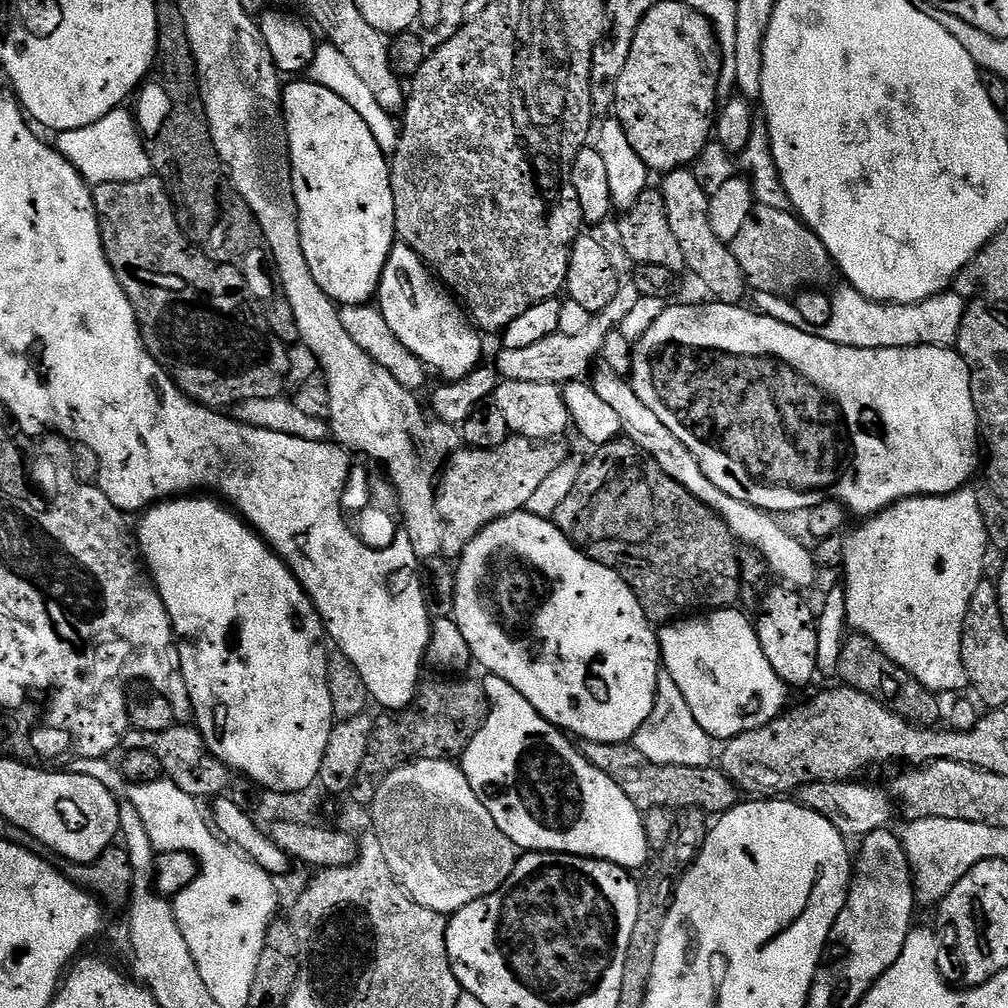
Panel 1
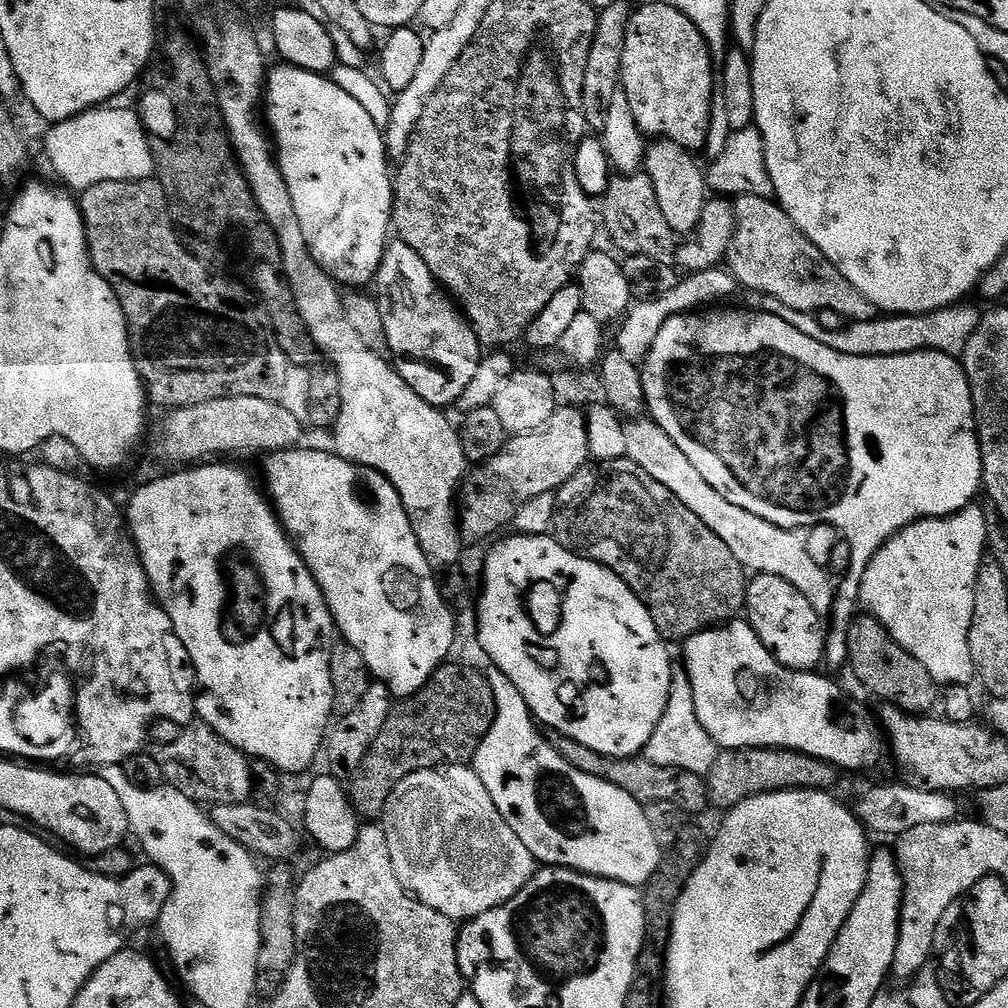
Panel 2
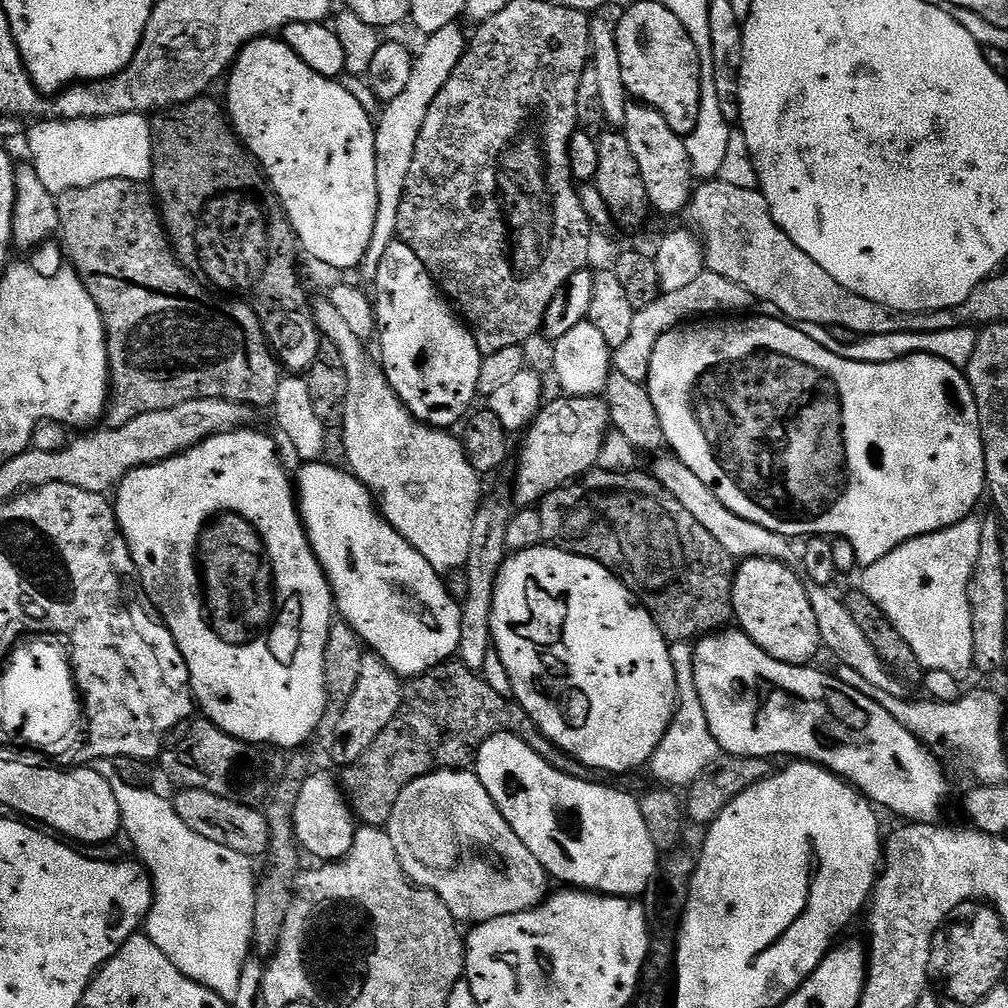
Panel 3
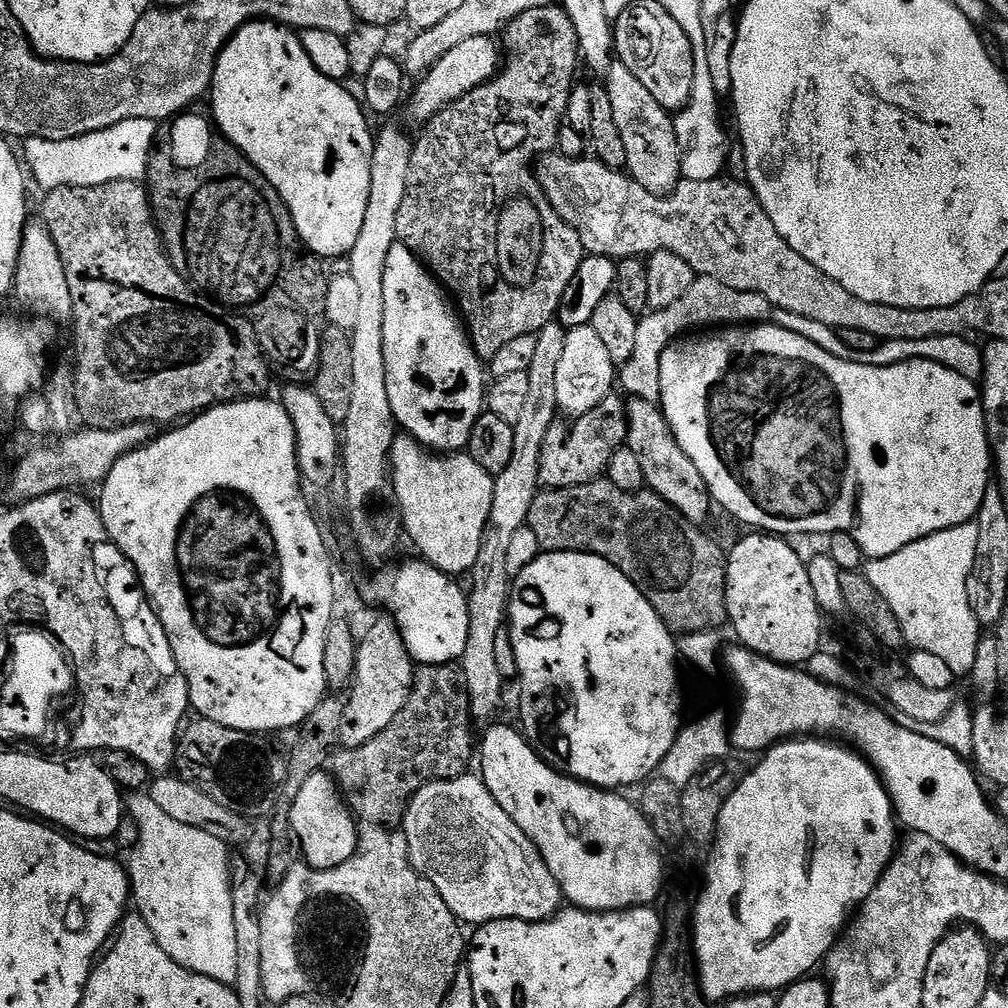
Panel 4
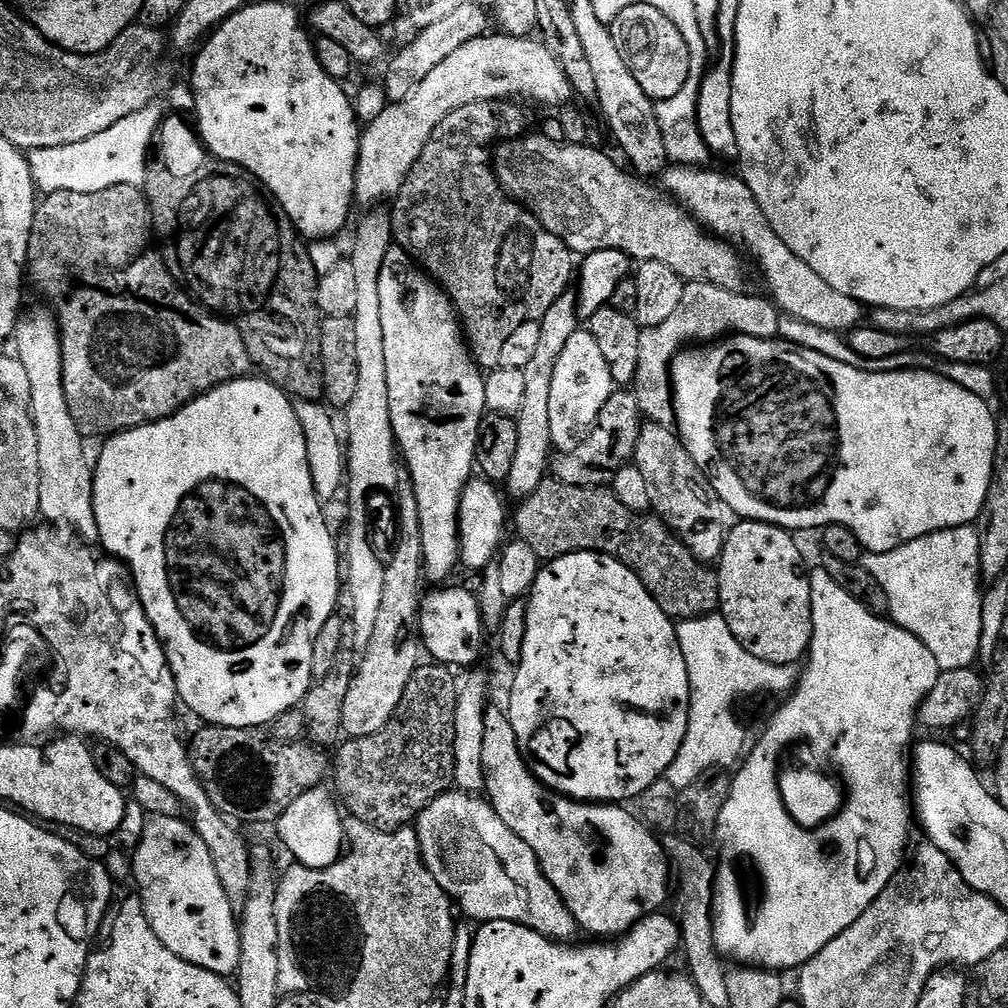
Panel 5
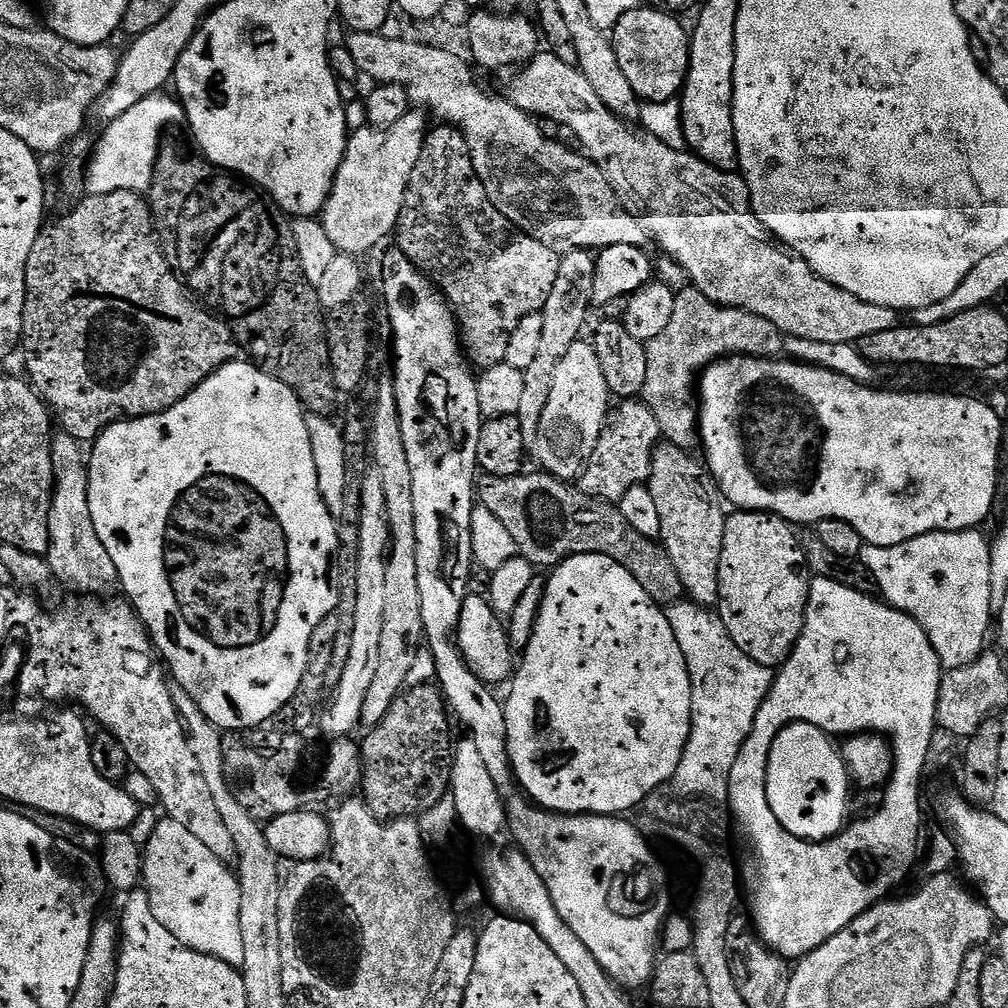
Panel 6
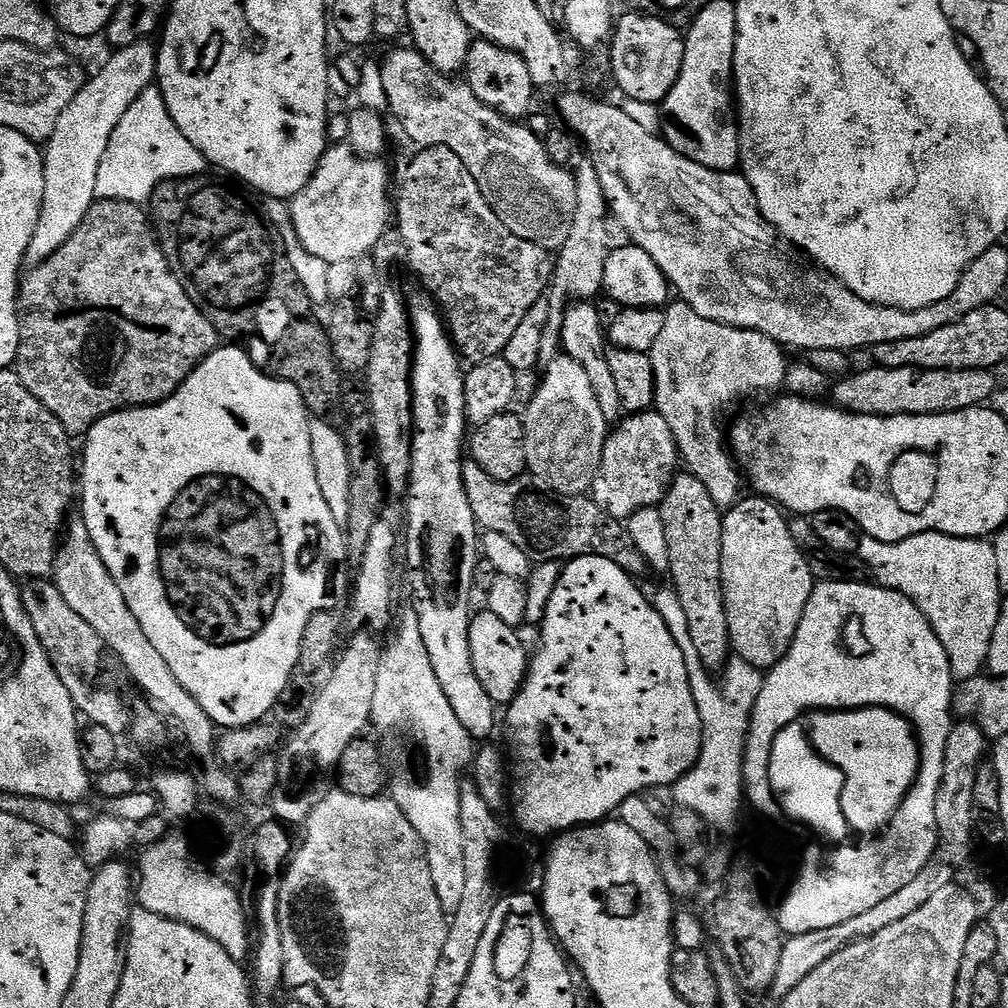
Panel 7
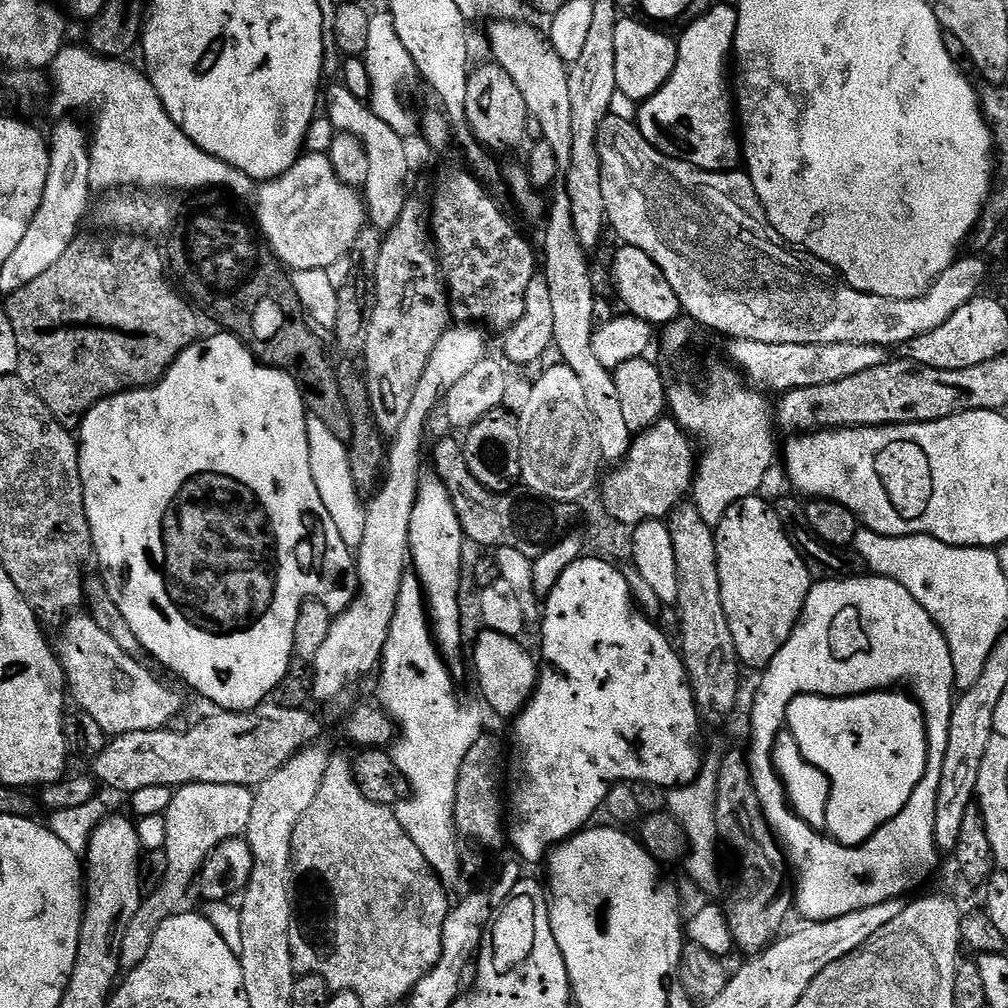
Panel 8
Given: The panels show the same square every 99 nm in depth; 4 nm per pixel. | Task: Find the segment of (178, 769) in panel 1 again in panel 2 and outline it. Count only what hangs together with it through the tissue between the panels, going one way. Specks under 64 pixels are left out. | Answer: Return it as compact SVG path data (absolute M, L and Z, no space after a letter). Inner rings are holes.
M193 722L187 725L180 739L163 745L162 751L168 755L168 760L163 761L167 787L177 788L197 804L246 804L253 799L254 768L251 768L249 757L227 744L209 724Z

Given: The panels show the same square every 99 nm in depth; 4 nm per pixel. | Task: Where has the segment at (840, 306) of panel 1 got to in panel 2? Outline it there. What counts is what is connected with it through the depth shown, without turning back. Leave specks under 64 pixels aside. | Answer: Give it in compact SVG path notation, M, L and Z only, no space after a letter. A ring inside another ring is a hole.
M952 305L951 308L925 312L920 316L888 314L874 320L858 320L837 332L819 332L818 338L824 346L830 346L830 350L838 350L851 356L897 356L919 351L938 351L959 357L963 355L966 343L977 329L982 315L980 310L966 305Z

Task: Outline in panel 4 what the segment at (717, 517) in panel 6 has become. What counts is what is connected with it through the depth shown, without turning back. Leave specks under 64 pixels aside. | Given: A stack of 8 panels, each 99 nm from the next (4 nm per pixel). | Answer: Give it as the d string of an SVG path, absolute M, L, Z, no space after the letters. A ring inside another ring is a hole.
M631 398L628 407L628 439L626 446L634 450L638 463L642 465L645 485L657 492L674 510L678 510L691 524L707 525L708 515L714 509L712 495L708 493L706 482L694 462L678 446L678 438L674 438L670 422L664 417L664 410L659 404L642 402L642 398Z

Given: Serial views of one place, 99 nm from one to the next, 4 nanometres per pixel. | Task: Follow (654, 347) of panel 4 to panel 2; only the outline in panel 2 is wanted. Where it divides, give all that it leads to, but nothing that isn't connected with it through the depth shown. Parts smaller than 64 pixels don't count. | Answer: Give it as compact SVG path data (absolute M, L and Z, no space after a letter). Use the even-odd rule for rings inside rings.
M718 266L706 271L689 273L670 292L652 300L633 303L629 307L619 325L621 328L616 336L615 351L621 352L628 361L634 362L637 366L643 365L644 359L650 354L650 346L654 346L654 338L658 338L658 330L662 330L662 326L670 322L670 318L692 314L705 306L713 305L710 303L730 297L739 286L731 272Z

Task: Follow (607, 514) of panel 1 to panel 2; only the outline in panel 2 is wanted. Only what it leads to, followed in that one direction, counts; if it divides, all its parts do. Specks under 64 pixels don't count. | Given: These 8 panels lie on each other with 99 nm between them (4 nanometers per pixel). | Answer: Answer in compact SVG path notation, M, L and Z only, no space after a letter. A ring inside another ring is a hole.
M630 459L589 462L574 478L566 481L556 492L550 535L576 556L593 560L618 574L618 578L634 590L646 610L650 610L650 618L654 618L654 626L658 626L658 634L666 642L683 642L694 634L723 626L745 611L749 577L738 558L734 558L730 546L726 546L694 510L686 510L662 482L654 482L642 466Z

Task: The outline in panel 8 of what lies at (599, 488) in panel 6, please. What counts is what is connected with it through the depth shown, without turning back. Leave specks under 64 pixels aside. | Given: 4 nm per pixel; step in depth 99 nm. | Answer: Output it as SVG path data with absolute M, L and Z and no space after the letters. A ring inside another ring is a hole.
M662 418L645 432L639 433L623 460L613 467L616 469L603 477L606 510L625 526L671 517L675 508L680 507L692 491L692 477L696 474L697 463L698 452L692 437L682 431L675 420Z

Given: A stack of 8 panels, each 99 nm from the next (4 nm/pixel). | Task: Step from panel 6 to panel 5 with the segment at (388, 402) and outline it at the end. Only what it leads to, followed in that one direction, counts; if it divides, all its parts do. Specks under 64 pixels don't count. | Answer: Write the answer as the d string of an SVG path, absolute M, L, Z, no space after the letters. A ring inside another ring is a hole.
M410 486L399 489L400 545L392 557L387 557L382 578L382 607L374 626L374 638L363 651L356 677L350 682L346 706L342 706L343 735L348 738L378 734L394 718L410 678L422 663L420 635L420 587L426 584L424 551L420 537L420 515L414 490Z

